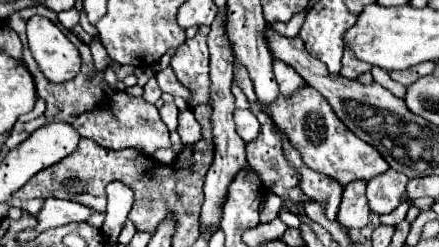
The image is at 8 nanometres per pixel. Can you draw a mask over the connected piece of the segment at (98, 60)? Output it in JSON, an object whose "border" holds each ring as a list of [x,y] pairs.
{"border":[[[99,36],[91,40],[89,48],[91,48],[91,54],[93,54],[95,72],[99,72],[99,70],[107,68],[107,64],[109,64],[109,56],[107,56],[107,52],[105,52],[105,46],[101,46],[101,38],[99,38]]]}

